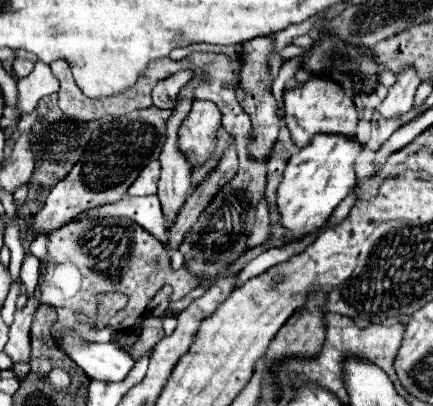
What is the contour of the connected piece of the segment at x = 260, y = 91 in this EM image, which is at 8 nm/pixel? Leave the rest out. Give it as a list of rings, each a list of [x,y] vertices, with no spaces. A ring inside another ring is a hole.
[[[257,38],[257,40],[249,40],[249,44],[243,44],[245,92],[241,92],[241,106],[251,118],[253,144],[249,146],[249,156],[255,160],[269,158],[271,146],[277,140],[279,122],[281,122],[281,118],[277,116],[277,108],[273,104],[273,94],[271,94],[271,76],[269,76],[269,66],[267,66],[271,52],[273,52],[273,38]]]

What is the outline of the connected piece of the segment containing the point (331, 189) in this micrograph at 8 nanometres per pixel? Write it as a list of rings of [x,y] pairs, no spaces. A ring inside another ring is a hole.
[[[317,134],[309,146],[301,148],[295,156],[289,158],[277,190],[277,210],[281,216],[279,224],[287,230],[287,242],[299,242],[327,226],[329,216],[333,214],[337,204],[349,194],[357,180],[353,164],[359,152],[361,144],[353,138]]]

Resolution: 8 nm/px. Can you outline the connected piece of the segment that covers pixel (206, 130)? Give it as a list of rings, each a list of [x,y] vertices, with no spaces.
[[[195,100],[189,116],[179,128],[179,152],[189,160],[191,168],[205,164],[215,152],[215,136],[221,128],[221,110],[215,104]]]

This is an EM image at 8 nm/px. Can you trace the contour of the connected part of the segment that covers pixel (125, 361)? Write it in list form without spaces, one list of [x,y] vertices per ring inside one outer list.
[[[65,334],[63,340],[59,340],[57,344],[93,380],[121,382],[135,364],[133,358],[123,348],[117,348],[113,342],[81,344],[77,336]]]

